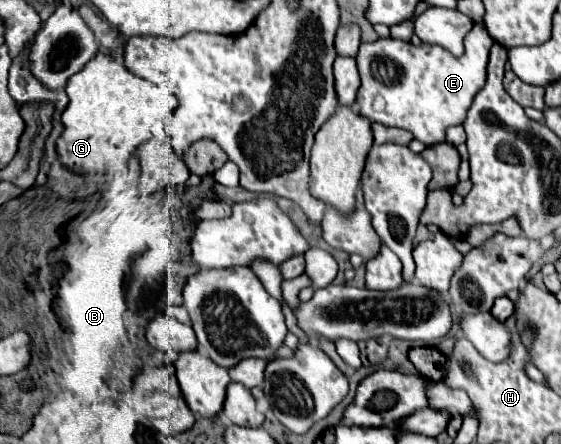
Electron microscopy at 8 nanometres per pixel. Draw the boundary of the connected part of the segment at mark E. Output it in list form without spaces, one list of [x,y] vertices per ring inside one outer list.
[[[475,24],[465,36],[465,52],[459,58],[439,46],[413,46],[411,42],[393,38],[363,42],[355,56],[361,76],[355,108],[369,122],[409,130],[425,146],[439,144],[445,140],[447,126],[465,120],[473,96],[483,88],[491,44],[493,38],[487,34],[483,24]]]

